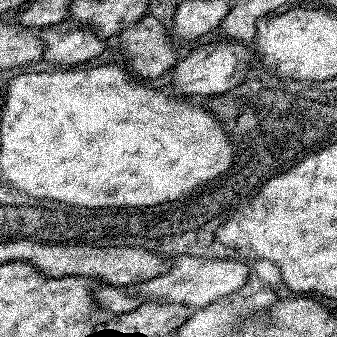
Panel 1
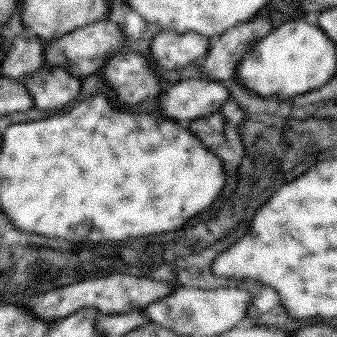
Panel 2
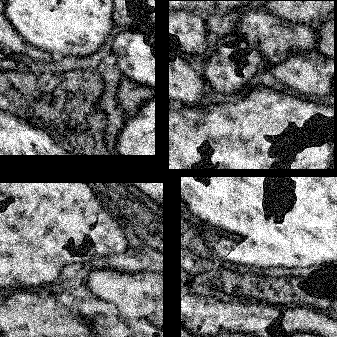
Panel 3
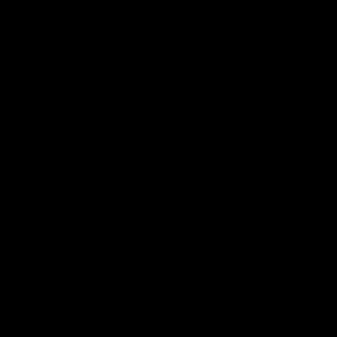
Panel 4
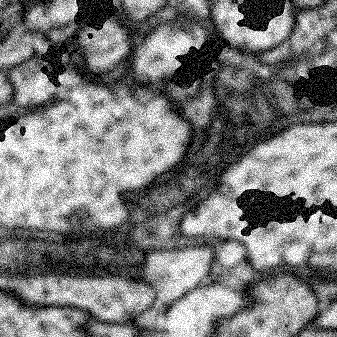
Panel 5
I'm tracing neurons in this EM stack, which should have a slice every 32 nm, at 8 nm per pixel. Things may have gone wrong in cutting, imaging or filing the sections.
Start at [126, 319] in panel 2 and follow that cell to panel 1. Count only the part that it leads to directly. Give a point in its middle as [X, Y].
[119, 301]

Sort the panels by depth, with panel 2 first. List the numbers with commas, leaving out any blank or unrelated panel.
2, 5, 1, 3

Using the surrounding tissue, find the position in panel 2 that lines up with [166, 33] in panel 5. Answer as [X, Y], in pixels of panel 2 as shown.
[184, 87]

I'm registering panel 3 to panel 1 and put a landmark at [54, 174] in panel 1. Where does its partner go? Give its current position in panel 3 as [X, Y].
[282, 241]

